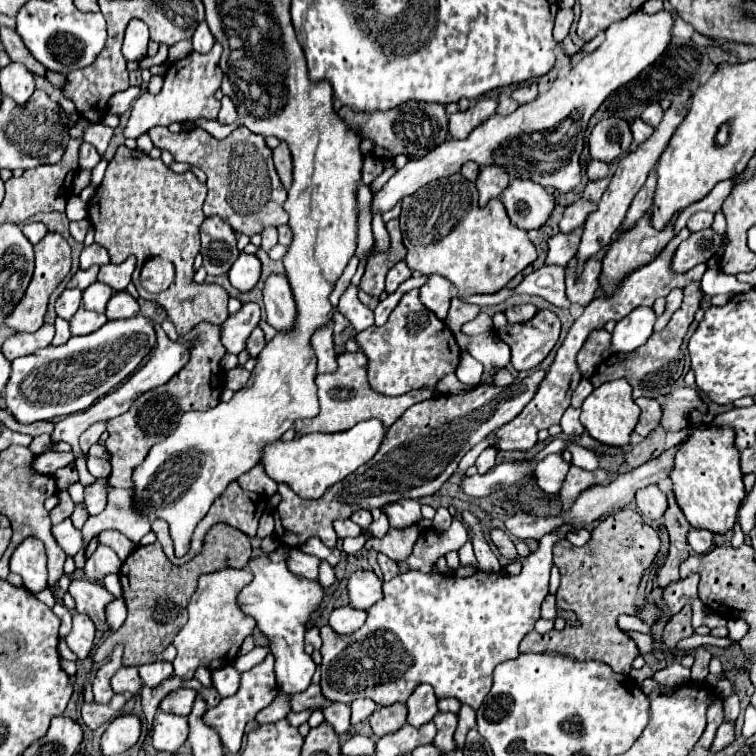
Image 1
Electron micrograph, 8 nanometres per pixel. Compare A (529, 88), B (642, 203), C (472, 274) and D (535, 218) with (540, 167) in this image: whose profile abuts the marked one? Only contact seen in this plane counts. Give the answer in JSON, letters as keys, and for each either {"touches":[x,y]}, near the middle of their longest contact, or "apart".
{"A":{"touches":[530,101]},"B":"apart","C":{"touches":[427,184]},"D":{"touches":[530,180]}}

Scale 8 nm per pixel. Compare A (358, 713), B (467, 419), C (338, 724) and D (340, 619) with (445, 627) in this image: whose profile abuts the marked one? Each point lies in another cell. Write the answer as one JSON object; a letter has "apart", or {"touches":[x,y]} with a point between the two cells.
{"A":{"touches":[365,697]},"B":"apart","C":{"touches":[339,701]},"D":{"touches":[351,632]}}

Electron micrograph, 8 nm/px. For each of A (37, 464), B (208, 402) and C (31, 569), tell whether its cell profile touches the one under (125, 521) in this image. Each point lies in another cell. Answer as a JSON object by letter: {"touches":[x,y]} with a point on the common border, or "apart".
{"A":"apart","B":{"touches":[121,488]},"C":"apart"}

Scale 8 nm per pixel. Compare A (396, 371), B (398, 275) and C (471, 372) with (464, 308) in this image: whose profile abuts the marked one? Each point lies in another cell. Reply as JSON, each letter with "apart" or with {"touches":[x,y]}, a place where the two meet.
{"A":{"touches":[448,327]},"B":"apart","C":"apart"}

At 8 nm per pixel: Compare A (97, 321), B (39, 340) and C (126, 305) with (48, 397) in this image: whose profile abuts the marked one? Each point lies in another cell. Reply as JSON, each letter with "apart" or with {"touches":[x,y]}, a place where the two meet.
{"A":{"touches":[92,331]},"B":{"touches":[32,353]},"C":{"touches":[123,318]}}

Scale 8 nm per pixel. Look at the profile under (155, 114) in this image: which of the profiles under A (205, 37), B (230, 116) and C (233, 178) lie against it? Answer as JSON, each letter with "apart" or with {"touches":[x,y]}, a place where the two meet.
{"A":{"touches":[206,51]},"B":{"touches":[219,110]},"C":{"touches":[155,126]}}

